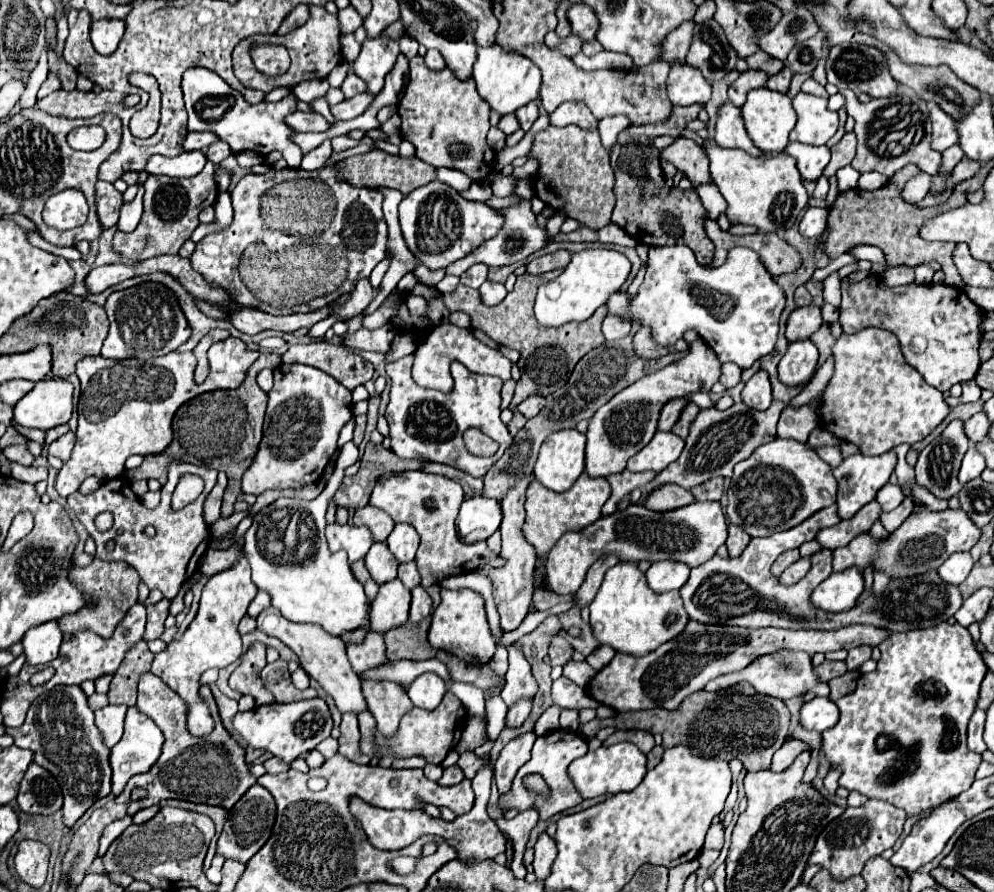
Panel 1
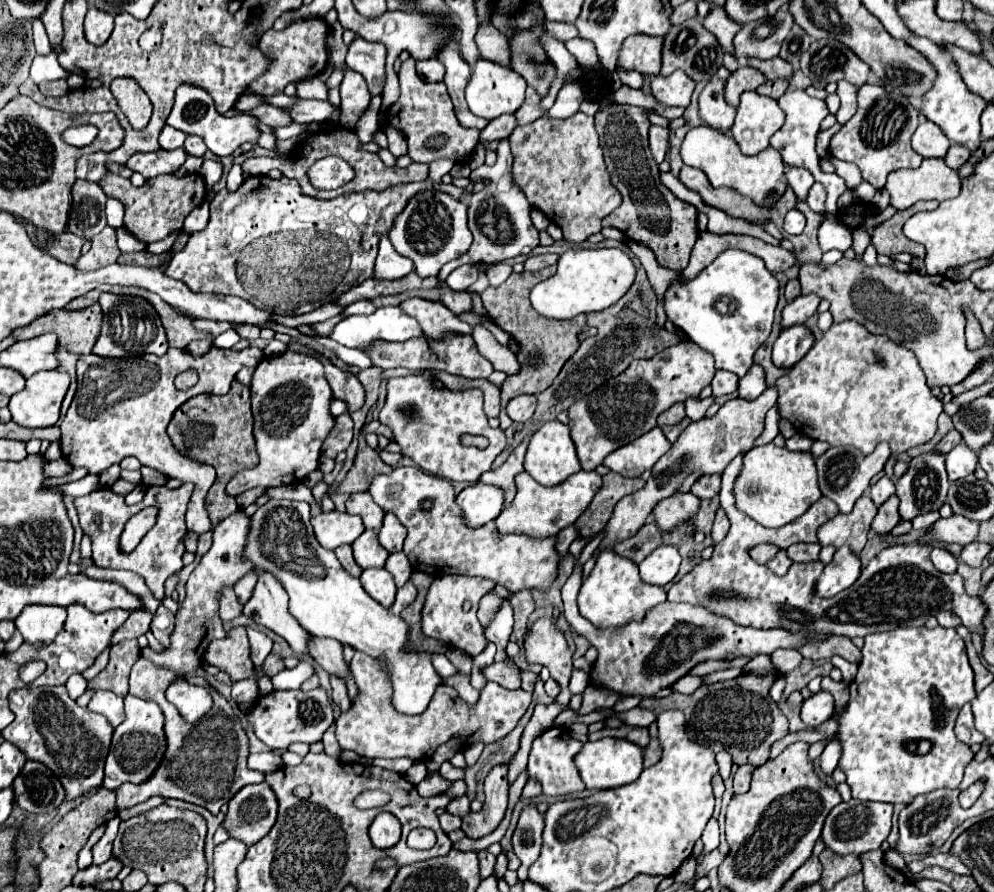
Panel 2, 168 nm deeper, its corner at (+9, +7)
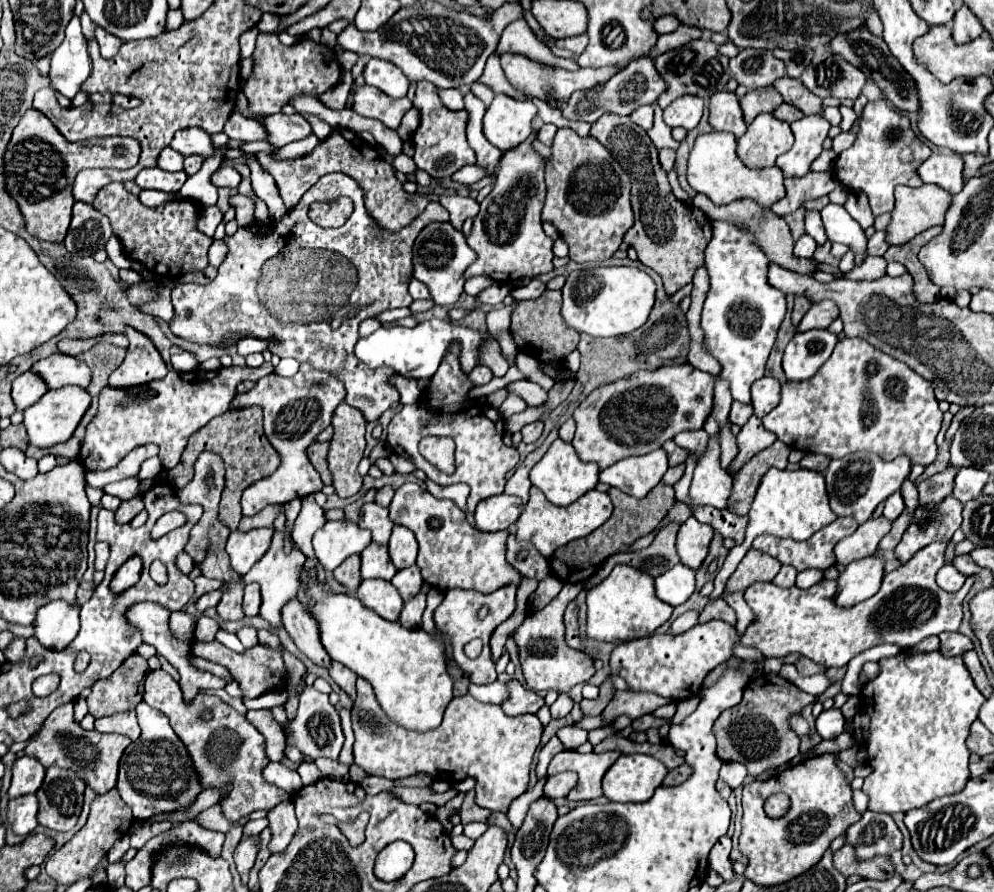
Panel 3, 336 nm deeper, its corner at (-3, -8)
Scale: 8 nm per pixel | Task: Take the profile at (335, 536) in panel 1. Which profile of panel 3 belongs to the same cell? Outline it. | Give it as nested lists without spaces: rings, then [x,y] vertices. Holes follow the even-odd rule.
[[[328,521],[316,531],[312,545],[322,567],[332,573],[348,555],[360,553],[370,545],[370,531],[350,521]]]

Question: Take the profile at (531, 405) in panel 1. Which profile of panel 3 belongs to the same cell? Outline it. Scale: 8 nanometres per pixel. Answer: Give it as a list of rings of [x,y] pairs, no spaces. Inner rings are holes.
[[[536,421],[536,423],[528,423],[526,427],[522,427],[522,435],[524,435],[524,443],[536,443],[542,435],[544,423]]]

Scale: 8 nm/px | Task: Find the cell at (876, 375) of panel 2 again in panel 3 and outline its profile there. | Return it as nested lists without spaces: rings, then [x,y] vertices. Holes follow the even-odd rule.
[[[844,337],[836,343],[834,353],[812,379],[788,381],[782,385],[782,399],[778,407],[762,421],[764,427],[776,433],[780,441],[804,453],[822,453],[832,459],[842,459],[844,455],[856,451],[870,451],[886,461],[892,461],[898,455],[906,455],[910,457],[912,465],[926,467],[938,457],[936,435],[940,431],[942,411],[928,379],[922,379],[906,363],[874,349],[868,341]]]

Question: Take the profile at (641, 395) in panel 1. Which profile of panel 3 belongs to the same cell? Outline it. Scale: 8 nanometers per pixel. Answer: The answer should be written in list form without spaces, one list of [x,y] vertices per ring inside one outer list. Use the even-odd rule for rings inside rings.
[[[674,363],[674,365],[664,365],[656,371],[638,371],[630,379],[620,379],[620,381],[602,385],[596,391],[592,391],[574,411],[576,435],[572,439],[572,445],[582,461],[598,463],[600,471],[614,465],[620,459],[656,451],[662,447],[664,441],[672,439],[676,433],[688,431],[688,429],[700,429],[704,425],[714,405],[714,383],[716,383],[714,375],[704,373],[694,365]]]

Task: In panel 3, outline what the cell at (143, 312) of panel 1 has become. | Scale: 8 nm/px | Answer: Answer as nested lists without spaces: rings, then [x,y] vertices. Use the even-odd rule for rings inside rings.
[[[124,327],[124,335],[130,341],[128,353],[122,365],[110,375],[110,385],[132,387],[166,377],[168,365],[152,341],[140,331],[134,331],[134,327]]]

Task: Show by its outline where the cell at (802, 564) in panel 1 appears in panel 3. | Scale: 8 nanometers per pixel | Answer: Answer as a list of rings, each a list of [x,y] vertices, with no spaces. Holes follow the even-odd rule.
[[[782,565],[782,569],[780,569],[780,573],[772,579],[778,587],[784,587],[784,589],[788,589],[788,587],[794,587],[796,585],[796,575],[798,575],[798,571],[794,569],[794,567],[788,567],[788,565]]]

